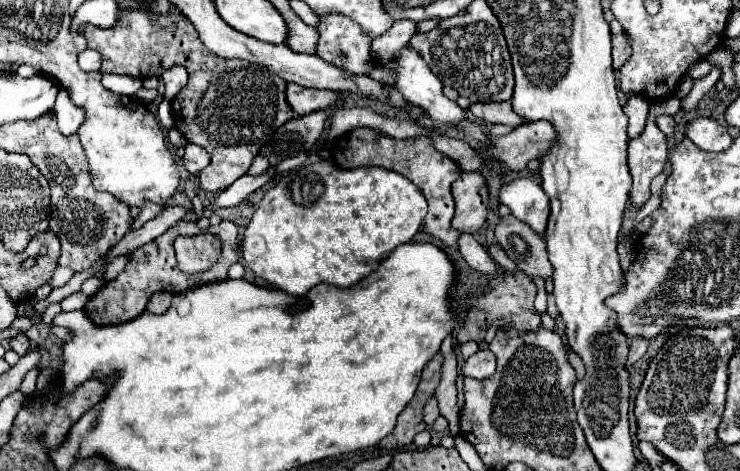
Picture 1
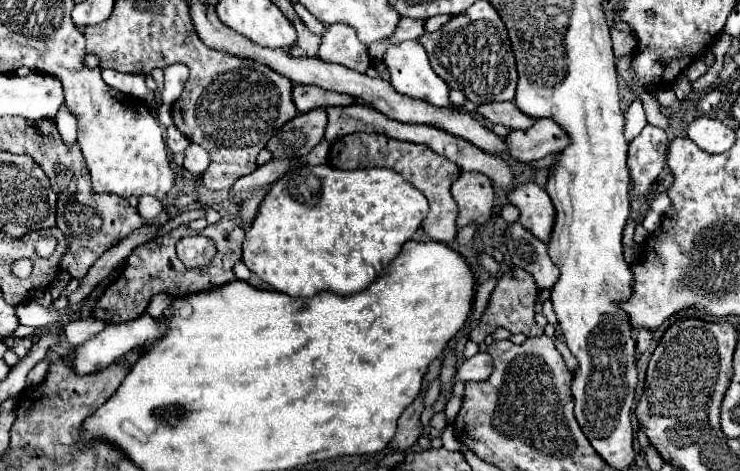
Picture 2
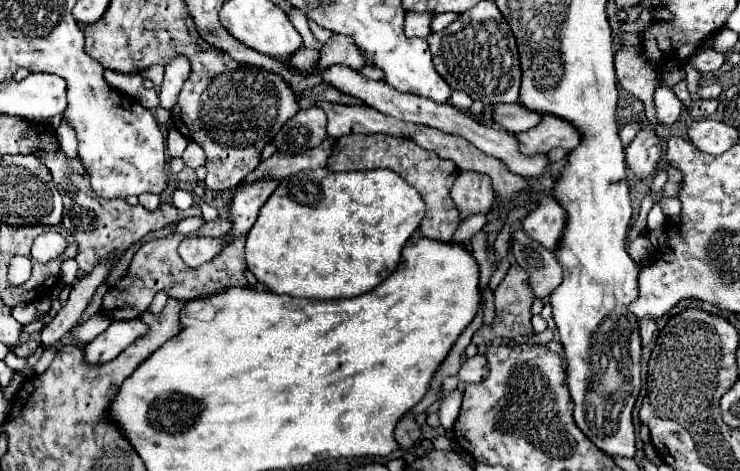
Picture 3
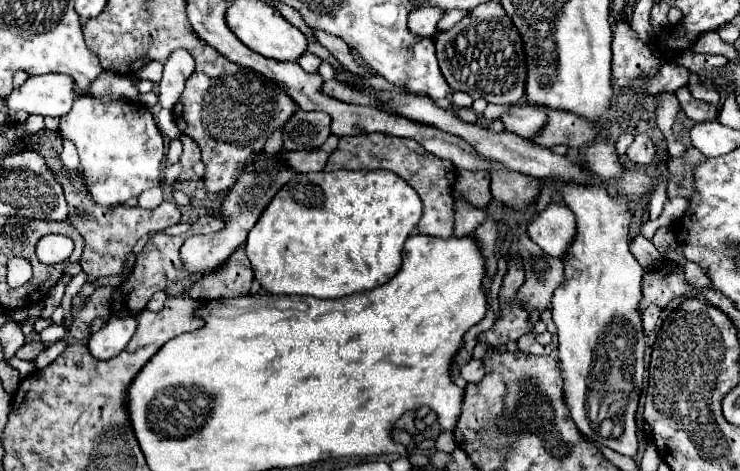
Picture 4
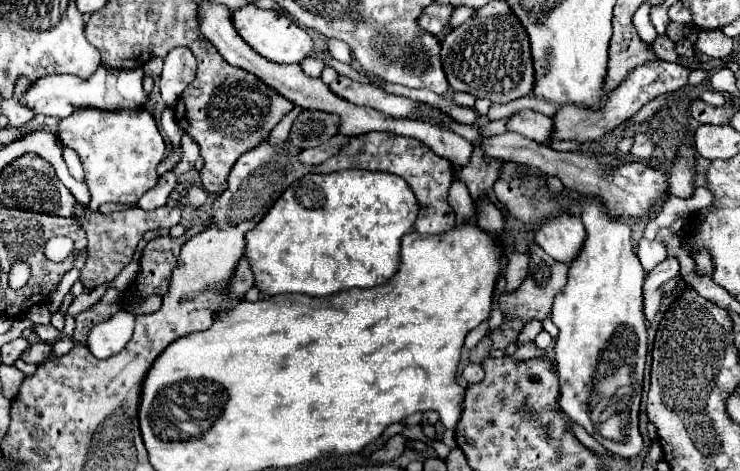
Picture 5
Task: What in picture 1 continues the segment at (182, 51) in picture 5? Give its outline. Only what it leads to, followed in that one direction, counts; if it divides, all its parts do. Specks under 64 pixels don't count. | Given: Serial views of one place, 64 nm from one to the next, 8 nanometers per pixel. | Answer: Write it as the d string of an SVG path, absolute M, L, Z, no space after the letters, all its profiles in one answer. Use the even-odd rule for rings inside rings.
M172 66L172 68L168 68L168 72L164 72L160 78L162 78L164 84L166 84L164 98L172 100L172 98L186 86L186 82L188 82L188 72L186 72L184 66Z

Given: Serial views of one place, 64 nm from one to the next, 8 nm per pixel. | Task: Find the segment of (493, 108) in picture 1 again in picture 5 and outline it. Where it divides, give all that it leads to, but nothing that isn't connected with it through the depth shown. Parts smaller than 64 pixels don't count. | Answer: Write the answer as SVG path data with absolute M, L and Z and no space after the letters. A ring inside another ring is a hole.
M522 110L514 116L510 116L506 122L506 128L516 134L522 134L526 138L532 138L536 142L544 142L544 144L550 140L550 136L554 132L552 118L548 118L540 112L534 112L534 110Z

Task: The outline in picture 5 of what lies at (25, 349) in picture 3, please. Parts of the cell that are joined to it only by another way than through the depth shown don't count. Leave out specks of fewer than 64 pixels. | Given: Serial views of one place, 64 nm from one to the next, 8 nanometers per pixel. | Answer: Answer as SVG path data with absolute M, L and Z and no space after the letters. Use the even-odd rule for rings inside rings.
M46 342L32 344L32 346L28 348L28 352L24 352L22 360L24 360L24 362L30 362L30 364L40 364L44 358L50 356L50 350L52 350L52 346L46 344Z

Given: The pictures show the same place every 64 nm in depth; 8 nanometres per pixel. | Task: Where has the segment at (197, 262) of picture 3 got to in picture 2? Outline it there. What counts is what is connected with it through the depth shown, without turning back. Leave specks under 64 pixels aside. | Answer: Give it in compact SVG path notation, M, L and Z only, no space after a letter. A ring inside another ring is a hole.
M186 236L176 244L176 252L186 268L206 267L216 254L216 244L206 236Z

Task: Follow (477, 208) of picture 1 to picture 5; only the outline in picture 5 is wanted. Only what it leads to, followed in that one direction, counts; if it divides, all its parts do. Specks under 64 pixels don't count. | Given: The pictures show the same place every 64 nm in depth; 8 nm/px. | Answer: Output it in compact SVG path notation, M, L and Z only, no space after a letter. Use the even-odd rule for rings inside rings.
M474 148L472 160L468 166L464 166L460 172L456 172L458 180L462 180L472 196L472 200L482 200L488 196L492 184L496 182L498 174L500 174L500 160L488 158L482 154L480 148Z

